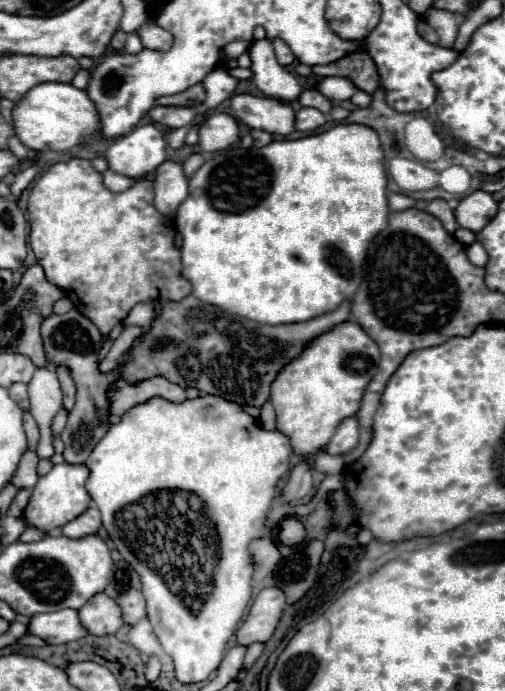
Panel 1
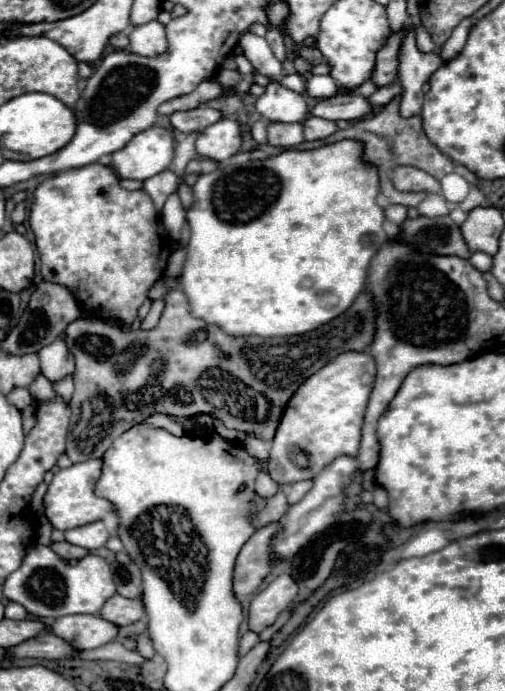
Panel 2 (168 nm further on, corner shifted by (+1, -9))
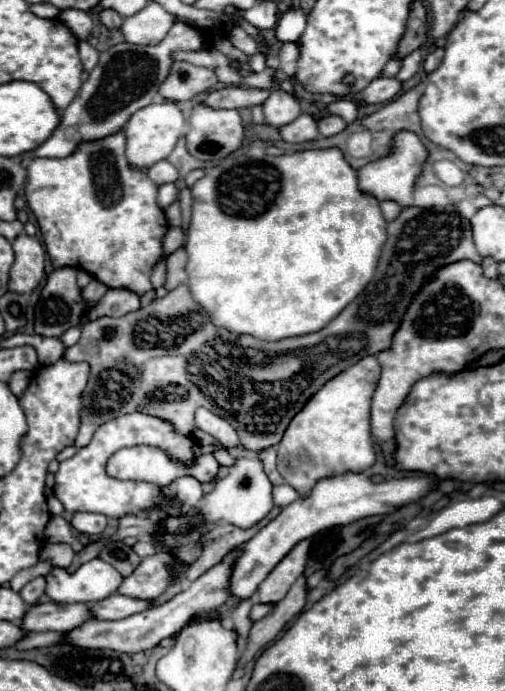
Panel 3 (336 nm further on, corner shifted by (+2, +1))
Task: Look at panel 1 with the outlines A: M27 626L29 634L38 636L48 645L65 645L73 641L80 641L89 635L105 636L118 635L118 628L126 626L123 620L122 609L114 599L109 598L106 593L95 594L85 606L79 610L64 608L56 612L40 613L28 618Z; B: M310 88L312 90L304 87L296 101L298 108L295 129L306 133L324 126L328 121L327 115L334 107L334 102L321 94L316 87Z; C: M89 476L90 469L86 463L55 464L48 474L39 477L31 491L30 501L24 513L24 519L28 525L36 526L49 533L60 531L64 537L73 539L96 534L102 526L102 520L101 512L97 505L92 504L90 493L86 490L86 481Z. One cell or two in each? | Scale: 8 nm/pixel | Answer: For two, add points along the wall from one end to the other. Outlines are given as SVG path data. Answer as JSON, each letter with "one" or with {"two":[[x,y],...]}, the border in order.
{"A":{"two":[[79,610],[80,620],[90,634]]},"B":{"two":[[298,107],[316,107],[326,115]]},"C":{"two":[[91,504],[75,517],[59,530]]}}

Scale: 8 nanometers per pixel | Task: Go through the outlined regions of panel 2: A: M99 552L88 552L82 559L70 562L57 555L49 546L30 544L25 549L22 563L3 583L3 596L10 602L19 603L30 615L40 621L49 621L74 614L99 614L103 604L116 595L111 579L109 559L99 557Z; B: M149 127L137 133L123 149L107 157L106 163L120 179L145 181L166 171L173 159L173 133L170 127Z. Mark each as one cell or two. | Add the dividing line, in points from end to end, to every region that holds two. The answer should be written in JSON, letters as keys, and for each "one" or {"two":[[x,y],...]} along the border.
{"A":"one","B":"one"}

